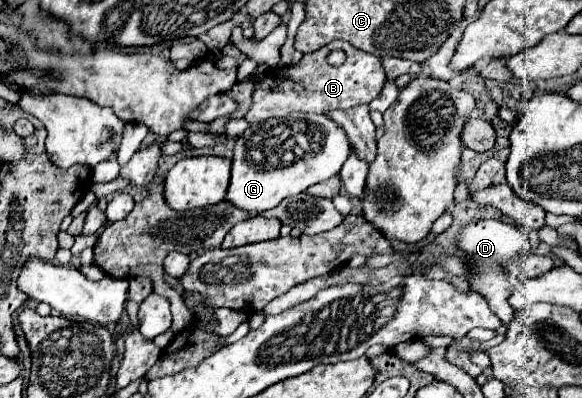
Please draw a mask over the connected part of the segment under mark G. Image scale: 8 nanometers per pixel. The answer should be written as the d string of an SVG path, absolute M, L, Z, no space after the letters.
M295 113L293 117L289 117L289 121L295 121L295 131L297 137L295 141L313 141L319 145L321 151L309 151L303 155L303 159L295 159L287 167L279 167L279 169L263 169L263 165L253 165L247 161L245 153L247 153L247 139L245 135L241 135L235 141L235 149L233 149L233 167L231 167L231 183L225 195L225 201L235 205L237 209L243 209L251 215L259 215L263 211L269 211L273 207L277 207L283 199L293 197L295 193L303 193L307 187L321 183L333 175L337 175L345 163L345 159L351 153L351 143L347 141L347 133L335 123L331 121L327 115L317 115L317 113Z

